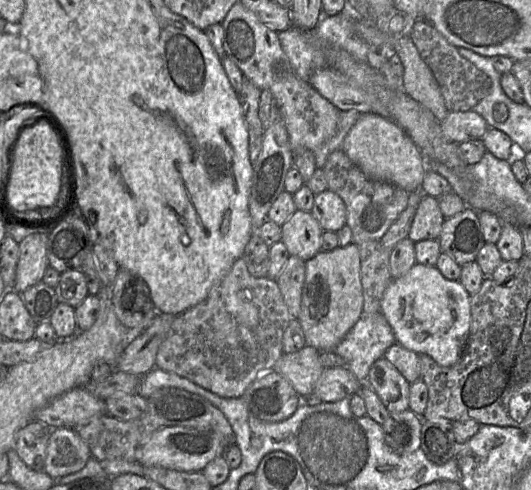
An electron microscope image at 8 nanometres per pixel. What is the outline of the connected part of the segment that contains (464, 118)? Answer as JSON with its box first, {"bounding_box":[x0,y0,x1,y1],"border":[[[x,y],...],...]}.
{"bounding_box":[440,111,489,144],"border":[[[469,111],[448,112],[440,122],[443,136],[457,144],[483,138],[489,126],[478,113]]]}

